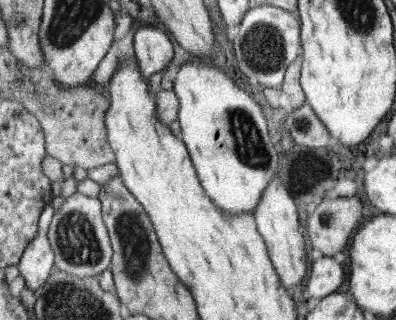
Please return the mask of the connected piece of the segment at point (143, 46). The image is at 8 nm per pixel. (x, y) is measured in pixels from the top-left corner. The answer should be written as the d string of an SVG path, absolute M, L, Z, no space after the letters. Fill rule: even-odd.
M139 28L135 31L133 47L142 75L162 72L174 57L170 34L155 28Z

